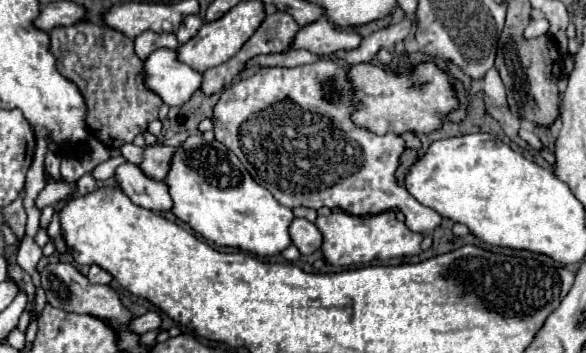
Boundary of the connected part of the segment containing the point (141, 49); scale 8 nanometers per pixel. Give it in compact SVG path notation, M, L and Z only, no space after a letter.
M142 32L134 38L136 56L144 62L154 50L158 48L178 48L178 40L174 34L156 34L156 32Z

